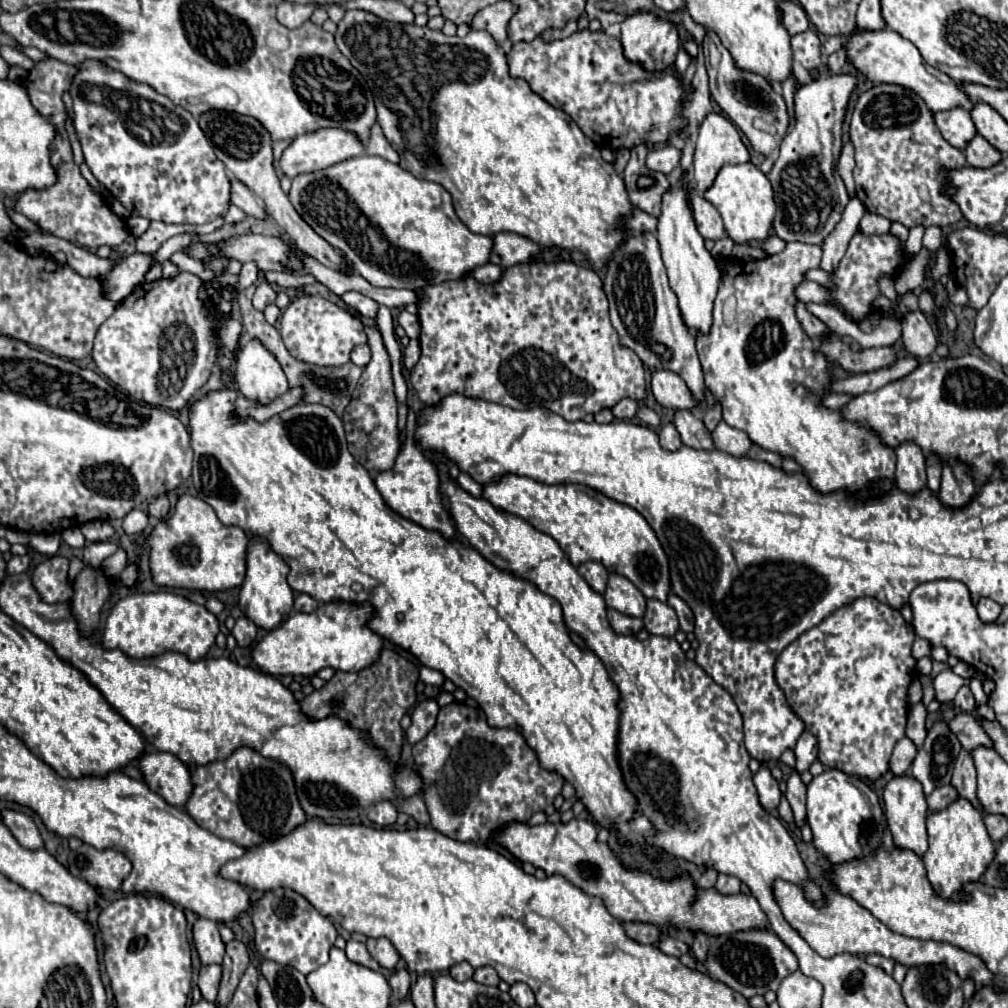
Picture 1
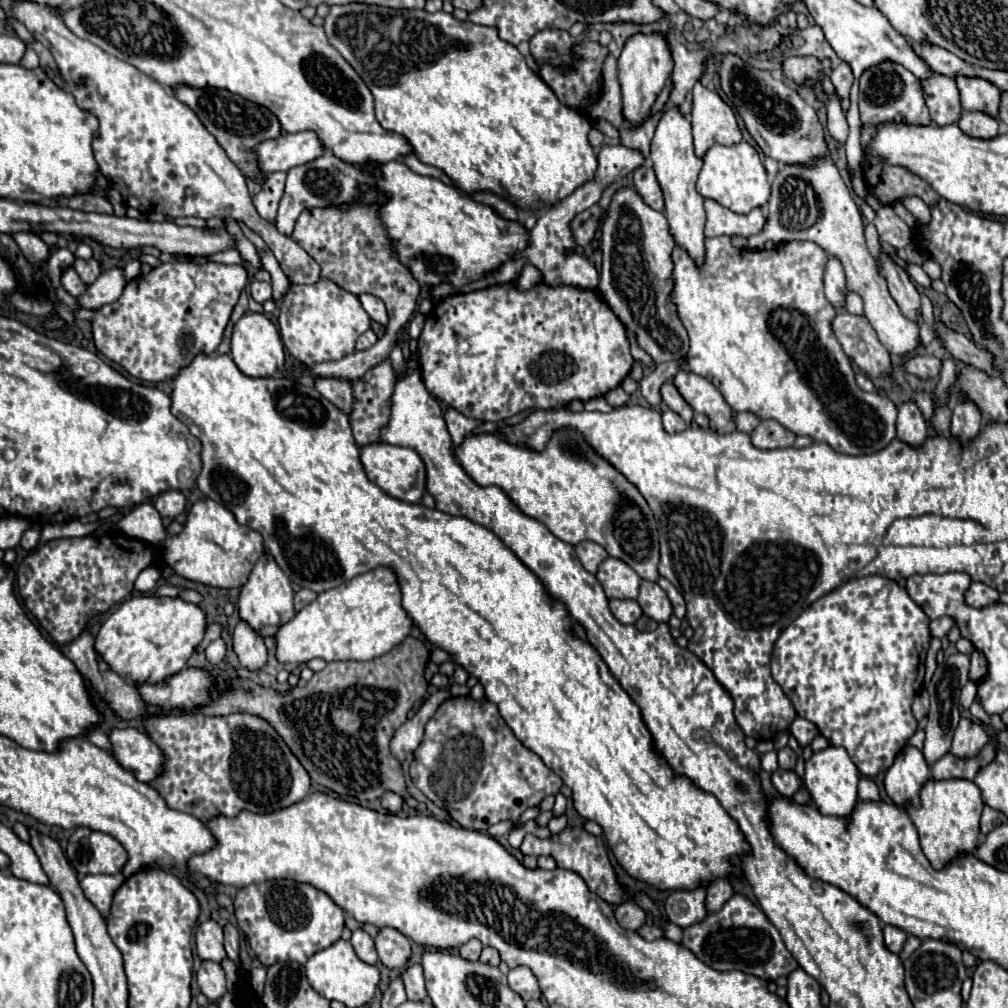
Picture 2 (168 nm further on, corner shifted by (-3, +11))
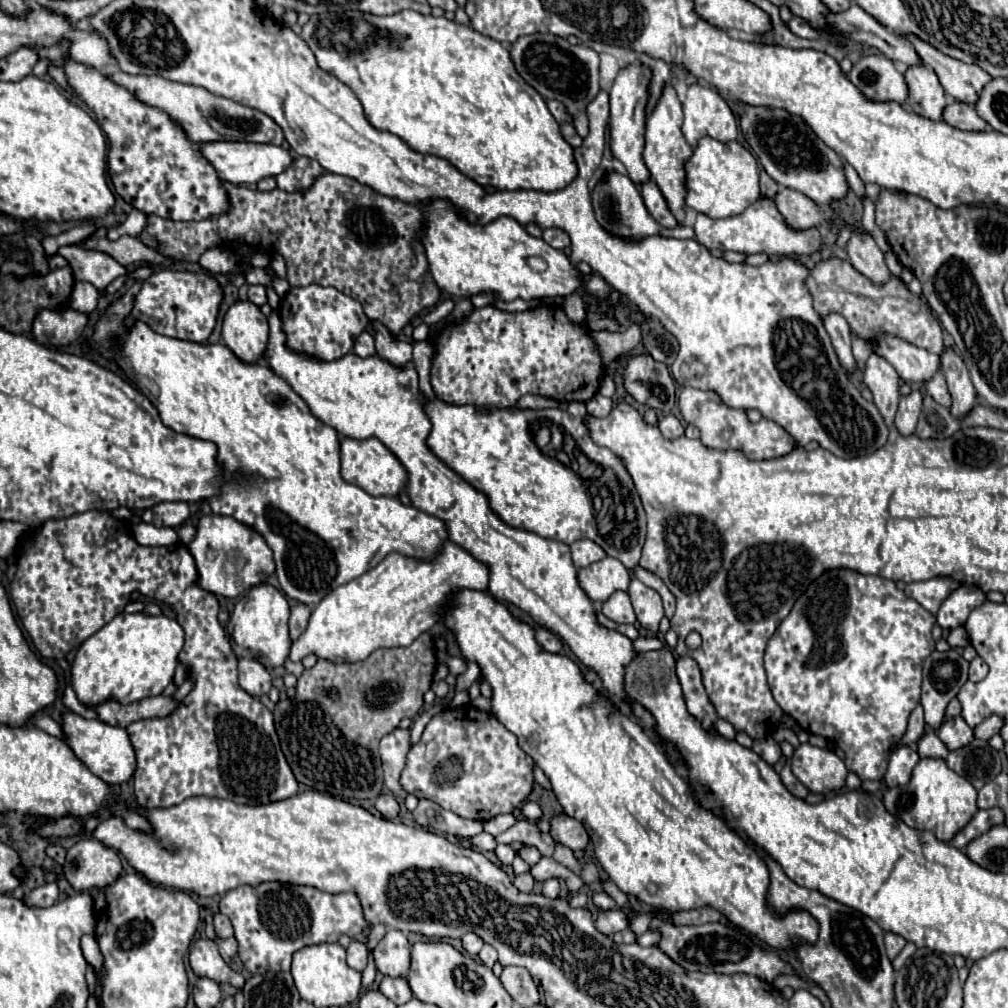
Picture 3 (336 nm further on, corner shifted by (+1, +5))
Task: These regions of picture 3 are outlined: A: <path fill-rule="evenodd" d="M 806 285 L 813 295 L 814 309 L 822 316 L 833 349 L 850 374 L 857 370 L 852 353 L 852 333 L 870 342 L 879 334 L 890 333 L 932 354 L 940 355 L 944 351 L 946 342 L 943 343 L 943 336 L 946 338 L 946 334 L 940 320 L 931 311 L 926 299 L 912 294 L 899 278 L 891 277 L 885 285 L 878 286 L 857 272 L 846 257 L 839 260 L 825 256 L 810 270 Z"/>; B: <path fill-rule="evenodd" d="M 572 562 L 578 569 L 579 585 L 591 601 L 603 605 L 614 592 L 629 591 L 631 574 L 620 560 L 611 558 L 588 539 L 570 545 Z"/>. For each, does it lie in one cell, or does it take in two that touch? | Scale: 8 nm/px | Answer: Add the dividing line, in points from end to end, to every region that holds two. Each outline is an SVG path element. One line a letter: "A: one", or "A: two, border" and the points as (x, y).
A: two, border (822, 317), (829, 311), (836, 311), (843, 316), (852, 332)
B: two, border (607, 556), (592, 563), (578, 569)

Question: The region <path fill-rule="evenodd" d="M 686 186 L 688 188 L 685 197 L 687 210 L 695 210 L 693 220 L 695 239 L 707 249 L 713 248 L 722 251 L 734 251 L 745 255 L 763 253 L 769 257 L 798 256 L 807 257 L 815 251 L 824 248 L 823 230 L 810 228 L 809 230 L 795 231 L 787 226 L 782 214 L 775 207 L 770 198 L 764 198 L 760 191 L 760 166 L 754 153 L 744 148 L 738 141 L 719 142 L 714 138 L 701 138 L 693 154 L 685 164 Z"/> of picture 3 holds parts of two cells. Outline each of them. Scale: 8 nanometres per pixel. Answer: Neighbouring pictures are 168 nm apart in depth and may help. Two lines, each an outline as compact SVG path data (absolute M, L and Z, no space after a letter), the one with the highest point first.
M709 136L701 138L685 164L685 171L688 188L685 205L689 211L693 208L695 214L716 219L733 217L762 197L758 159L738 141L723 143Z
M759 198L757 202L747 207L745 212L733 217L716 219L701 213L695 214L694 217L697 217L697 222L693 220L694 240L711 250L719 248L722 251L734 251L745 255L765 252L769 257L807 257L815 251L823 250L825 246L823 230L810 228L795 231L789 228L770 198Z

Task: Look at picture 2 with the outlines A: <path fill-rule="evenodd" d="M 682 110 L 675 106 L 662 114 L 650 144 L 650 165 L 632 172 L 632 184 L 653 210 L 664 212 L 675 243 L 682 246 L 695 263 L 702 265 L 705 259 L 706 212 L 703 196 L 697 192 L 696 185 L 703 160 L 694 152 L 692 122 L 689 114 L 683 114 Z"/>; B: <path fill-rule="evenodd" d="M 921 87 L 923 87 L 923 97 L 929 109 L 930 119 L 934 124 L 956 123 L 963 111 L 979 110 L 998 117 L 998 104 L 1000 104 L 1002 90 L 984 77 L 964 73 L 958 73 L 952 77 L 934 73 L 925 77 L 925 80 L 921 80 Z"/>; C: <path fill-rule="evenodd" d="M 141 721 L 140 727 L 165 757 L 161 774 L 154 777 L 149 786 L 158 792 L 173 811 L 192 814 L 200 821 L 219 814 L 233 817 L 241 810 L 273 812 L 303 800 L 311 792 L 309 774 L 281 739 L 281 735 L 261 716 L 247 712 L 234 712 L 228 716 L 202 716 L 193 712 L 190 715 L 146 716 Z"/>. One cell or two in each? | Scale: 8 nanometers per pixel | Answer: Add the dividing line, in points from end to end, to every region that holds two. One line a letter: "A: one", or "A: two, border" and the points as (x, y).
A: two, border (650, 164), (663, 194), (664, 211)
B: two, border (954, 77), (953, 81), (956, 84), (957, 94), (960, 97), (960, 105), (964, 110)
C: one

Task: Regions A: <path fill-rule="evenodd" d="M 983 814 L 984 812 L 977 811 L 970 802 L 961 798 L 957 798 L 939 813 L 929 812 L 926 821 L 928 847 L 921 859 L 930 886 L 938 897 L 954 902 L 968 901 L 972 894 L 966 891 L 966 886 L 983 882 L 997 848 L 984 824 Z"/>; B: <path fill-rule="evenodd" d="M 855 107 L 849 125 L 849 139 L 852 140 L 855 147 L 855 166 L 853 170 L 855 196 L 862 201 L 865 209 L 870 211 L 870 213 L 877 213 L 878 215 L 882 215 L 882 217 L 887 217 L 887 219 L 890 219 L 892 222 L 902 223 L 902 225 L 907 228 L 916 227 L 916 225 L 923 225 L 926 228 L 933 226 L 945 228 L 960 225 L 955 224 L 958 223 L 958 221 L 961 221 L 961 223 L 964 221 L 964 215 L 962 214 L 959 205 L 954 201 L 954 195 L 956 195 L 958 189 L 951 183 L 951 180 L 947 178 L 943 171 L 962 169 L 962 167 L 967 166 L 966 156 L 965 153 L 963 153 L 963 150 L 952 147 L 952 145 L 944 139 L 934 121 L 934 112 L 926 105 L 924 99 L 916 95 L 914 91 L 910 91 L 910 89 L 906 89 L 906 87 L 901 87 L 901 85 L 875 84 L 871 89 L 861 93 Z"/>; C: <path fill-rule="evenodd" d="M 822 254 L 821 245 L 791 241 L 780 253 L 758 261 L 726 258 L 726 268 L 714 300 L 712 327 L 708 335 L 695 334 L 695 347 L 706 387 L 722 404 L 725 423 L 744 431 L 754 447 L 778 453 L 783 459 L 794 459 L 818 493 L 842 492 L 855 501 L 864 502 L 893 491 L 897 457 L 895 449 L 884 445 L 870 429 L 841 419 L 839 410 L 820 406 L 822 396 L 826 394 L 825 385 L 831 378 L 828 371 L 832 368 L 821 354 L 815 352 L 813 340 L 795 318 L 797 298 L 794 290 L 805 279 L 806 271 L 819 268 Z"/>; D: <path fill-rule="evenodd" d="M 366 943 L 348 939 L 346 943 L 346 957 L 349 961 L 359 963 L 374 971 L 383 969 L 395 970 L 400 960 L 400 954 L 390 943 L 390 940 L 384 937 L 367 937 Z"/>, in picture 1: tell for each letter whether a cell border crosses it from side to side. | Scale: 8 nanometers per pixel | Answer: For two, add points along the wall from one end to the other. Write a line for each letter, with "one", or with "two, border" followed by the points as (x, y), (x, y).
A: one
B: one
C: one
D: two, border (365, 943), (367, 951), (381, 967)

